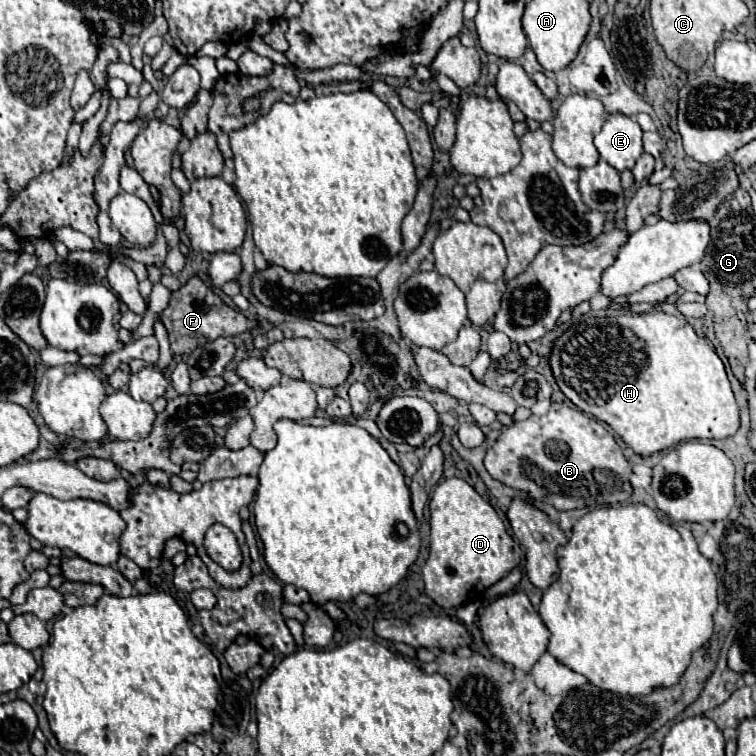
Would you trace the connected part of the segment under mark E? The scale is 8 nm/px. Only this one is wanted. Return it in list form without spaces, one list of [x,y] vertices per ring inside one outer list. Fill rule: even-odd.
[[[621,113],[607,115],[603,129],[595,135],[595,147],[617,171],[631,169],[643,153],[641,127],[633,117]]]

